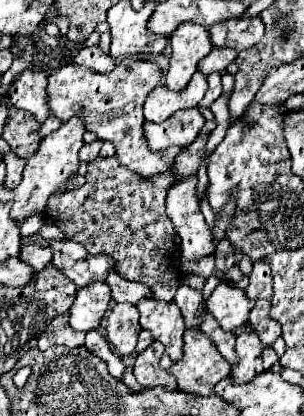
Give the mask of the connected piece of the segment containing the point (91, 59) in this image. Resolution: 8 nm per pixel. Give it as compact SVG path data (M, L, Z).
M84 47L80 49L80 53L74 57L76 65L82 65L86 69L92 69L92 71L98 71L98 73L110 73L114 69L114 59L106 53L100 51L100 47Z

